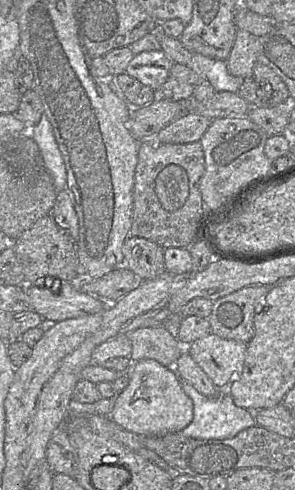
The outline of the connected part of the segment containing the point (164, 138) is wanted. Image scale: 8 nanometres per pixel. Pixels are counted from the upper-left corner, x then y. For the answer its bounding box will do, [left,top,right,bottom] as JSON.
[154,111,211,144]

